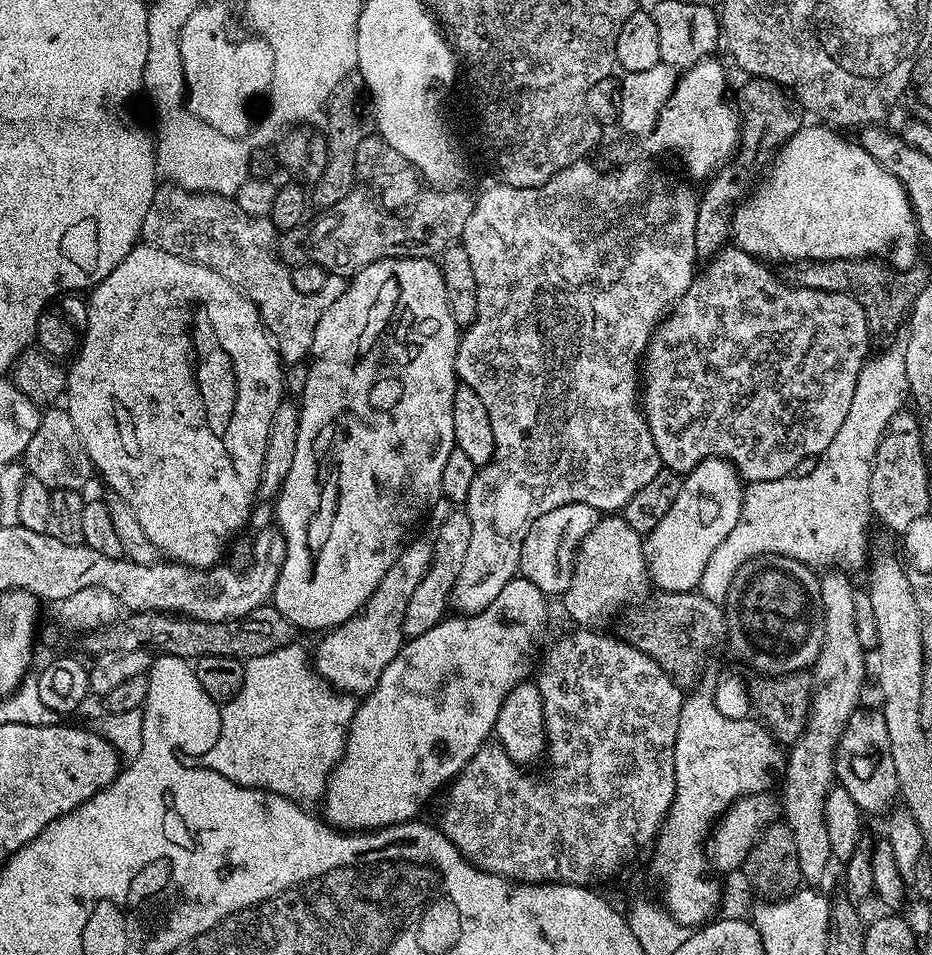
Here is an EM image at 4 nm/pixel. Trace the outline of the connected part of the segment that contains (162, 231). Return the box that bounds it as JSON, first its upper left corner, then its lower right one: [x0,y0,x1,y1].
[140,182,348,365]

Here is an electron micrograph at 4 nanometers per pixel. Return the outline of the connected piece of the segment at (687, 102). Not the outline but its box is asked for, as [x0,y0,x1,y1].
[646,58,740,181]

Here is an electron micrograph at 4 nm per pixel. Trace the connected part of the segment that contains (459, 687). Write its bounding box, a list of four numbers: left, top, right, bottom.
[322,578,549,833]

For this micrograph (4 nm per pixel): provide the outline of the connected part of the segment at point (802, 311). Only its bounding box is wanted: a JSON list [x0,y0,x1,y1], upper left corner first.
[642,246,870,482]

